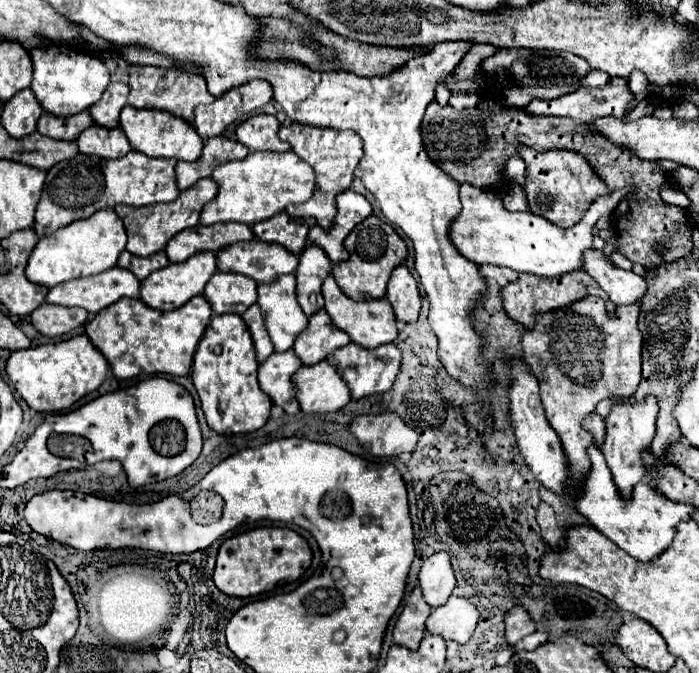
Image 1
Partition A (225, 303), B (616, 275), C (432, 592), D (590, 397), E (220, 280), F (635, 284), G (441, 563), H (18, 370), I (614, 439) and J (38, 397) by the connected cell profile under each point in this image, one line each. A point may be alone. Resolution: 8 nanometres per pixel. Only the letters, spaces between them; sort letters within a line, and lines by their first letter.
A E
B F
C G
D
H J
I

